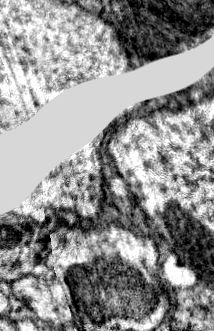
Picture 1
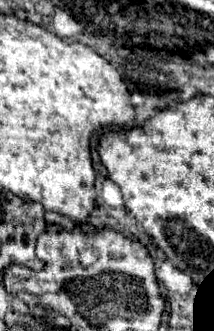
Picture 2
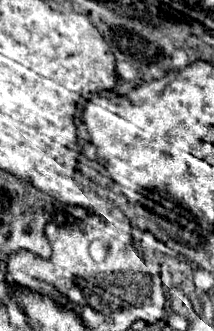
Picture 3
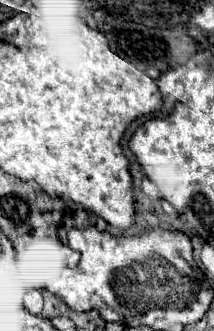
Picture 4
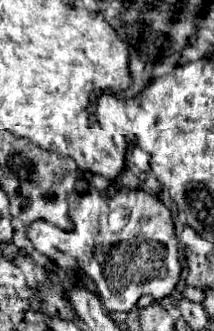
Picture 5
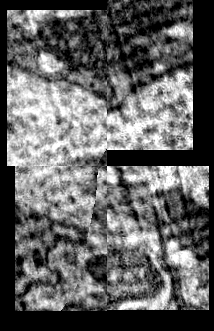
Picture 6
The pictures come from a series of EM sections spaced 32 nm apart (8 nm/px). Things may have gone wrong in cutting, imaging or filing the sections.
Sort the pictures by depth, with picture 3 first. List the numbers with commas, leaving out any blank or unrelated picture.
3, 5, 2, 6, 1, 4

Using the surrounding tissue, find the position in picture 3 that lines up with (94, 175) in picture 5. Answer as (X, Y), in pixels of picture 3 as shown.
(73, 208)

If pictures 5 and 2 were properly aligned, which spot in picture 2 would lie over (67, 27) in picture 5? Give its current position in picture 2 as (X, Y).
(63, 63)

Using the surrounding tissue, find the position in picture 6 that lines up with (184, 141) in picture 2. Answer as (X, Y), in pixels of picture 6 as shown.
(163, 115)

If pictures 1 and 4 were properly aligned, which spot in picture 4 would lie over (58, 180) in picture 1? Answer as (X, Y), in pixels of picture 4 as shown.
(75, 172)

